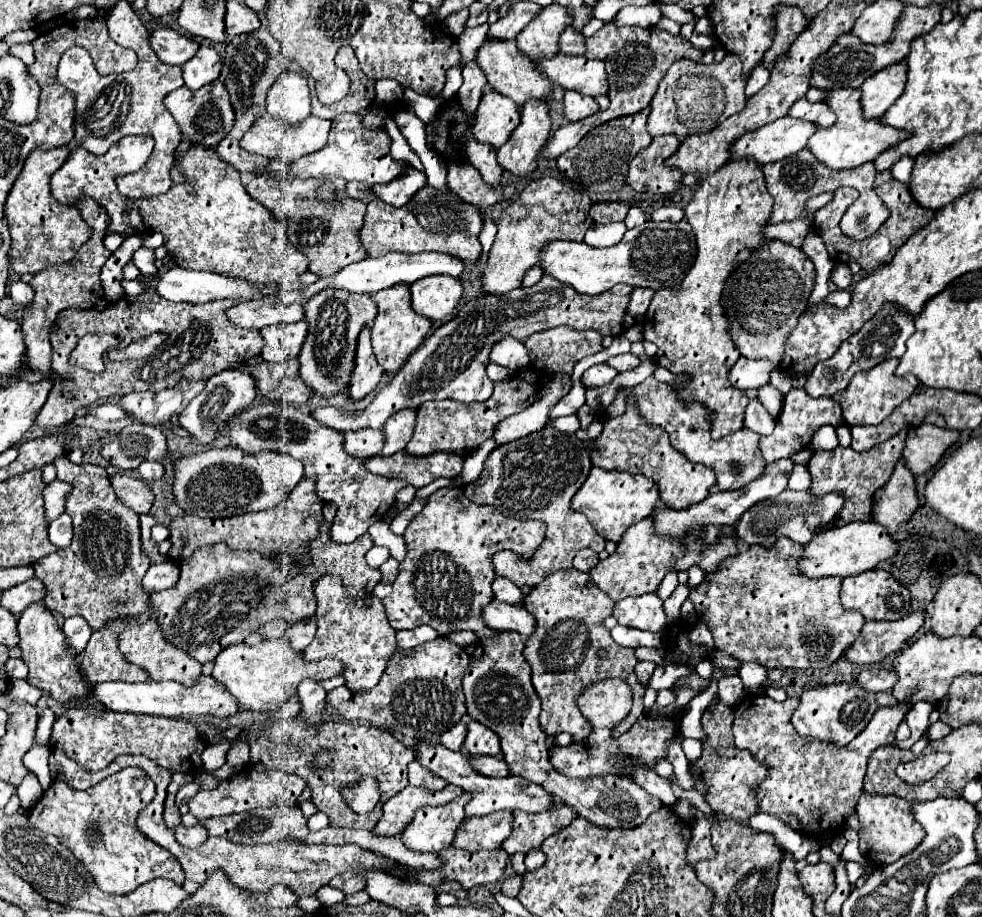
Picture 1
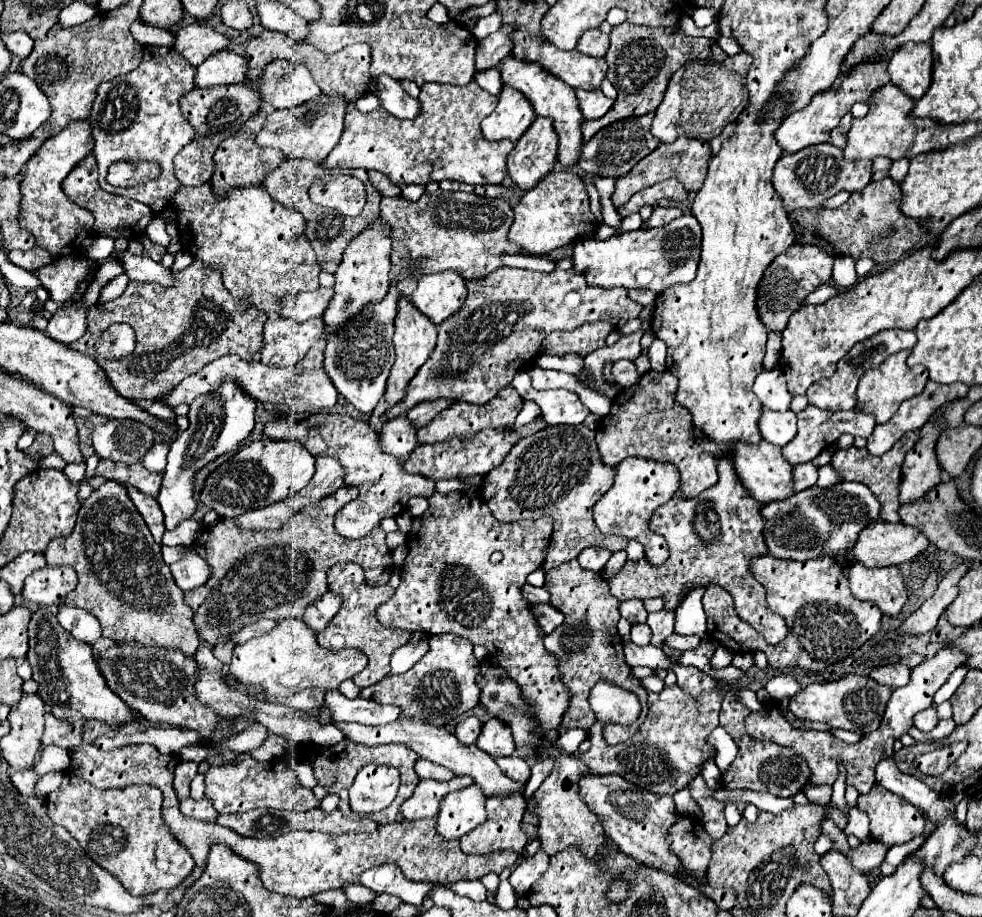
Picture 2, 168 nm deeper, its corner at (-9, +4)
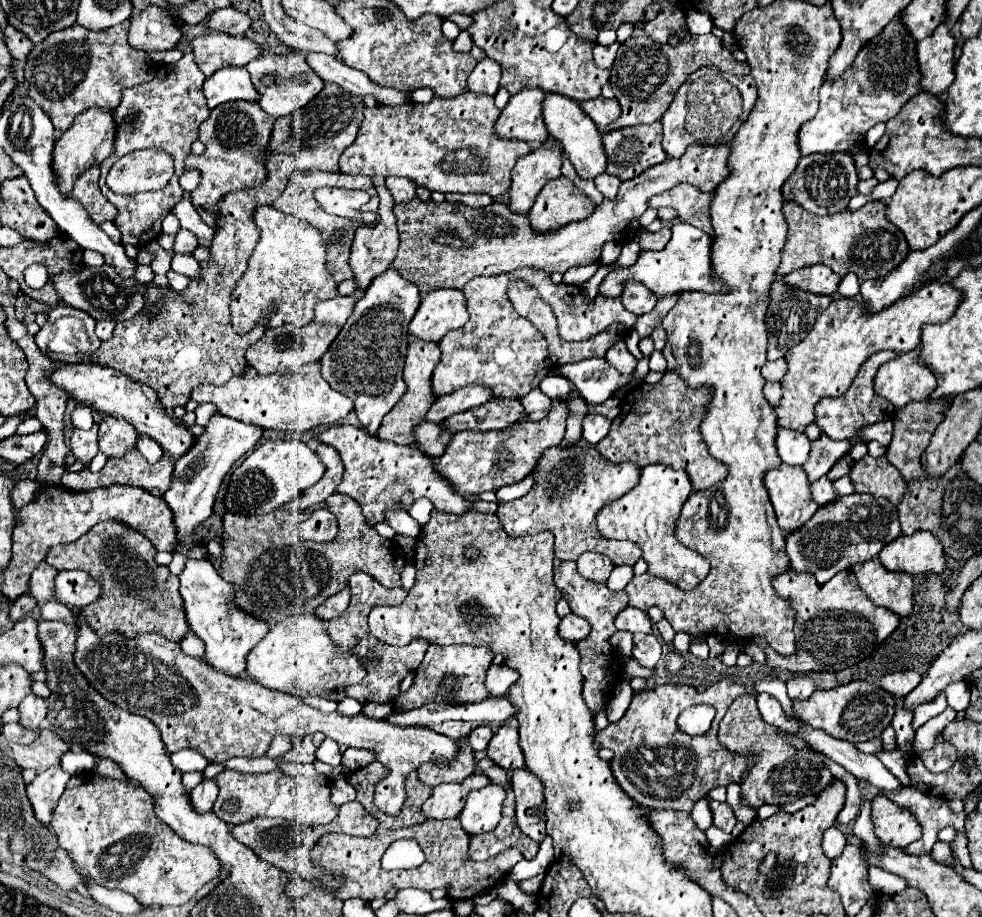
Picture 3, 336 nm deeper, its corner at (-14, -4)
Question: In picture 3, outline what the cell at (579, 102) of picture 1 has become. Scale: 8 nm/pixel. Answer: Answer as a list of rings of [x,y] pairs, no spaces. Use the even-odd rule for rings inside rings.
[[[603,96],[599,98],[593,98],[593,100],[585,100],[585,102],[579,102],[581,110],[597,124],[599,130],[603,130],[607,124],[611,124],[613,120],[619,118],[621,114],[621,108],[619,108],[619,102],[613,98],[613,100],[607,100]]]

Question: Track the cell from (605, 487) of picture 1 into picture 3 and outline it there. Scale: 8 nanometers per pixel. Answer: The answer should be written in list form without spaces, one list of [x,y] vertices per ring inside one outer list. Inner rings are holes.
[[[649,464],[641,468],[639,484],[633,490],[611,502],[607,508],[599,510],[599,514],[595,516],[597,528],[603,538],[635,542],[643,550],[643,560],[649,564],[649,574],[663,578],[679,586],[681,590],[691,590],[709,572],[707,560],[699,552],[679,544],[673,536],[675,520],[679,518],[681,506],[691,492],[691,482],[687,480],[687,474],[683,470],[673,470],[665,464]]]

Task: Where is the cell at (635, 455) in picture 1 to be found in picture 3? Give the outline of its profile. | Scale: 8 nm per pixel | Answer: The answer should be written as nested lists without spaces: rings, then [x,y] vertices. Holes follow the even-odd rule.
[[[665,372],[657,384],[641,382],[623,396],[621,412],[613,420],[609,434],[597,444],[597,450],[613,464],[633,462],[643,468],[659,462],[671,468],[683,468],[689,474],[693,490],[707,490],[727,476],[727,468],[707,452],[707,444],[699,432],[703,408],[709,398],[709,388],[687,388],[677,372]]]

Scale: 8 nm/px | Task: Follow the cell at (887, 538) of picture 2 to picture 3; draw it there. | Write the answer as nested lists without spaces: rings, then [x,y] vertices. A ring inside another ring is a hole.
[[[915,532],[911,536],[901,534],[879,552],[879,562],[887,570],[907,574],[945,570],[943,546],[935,536],[931,536],[931,532]]]

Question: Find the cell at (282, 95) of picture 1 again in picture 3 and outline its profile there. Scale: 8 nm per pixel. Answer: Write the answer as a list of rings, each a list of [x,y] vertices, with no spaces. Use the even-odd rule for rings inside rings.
[[[287,52],[287,54],[263,54],[247,64],[247,70],[251,74],[253,86],[259,92],[259,106],[271,114],[273,118],[287,116],[299,108],[303,108],[309,100],[313,100],[323,90],[323,80],[309,68],[309,64],[303,60],[301,52]]]

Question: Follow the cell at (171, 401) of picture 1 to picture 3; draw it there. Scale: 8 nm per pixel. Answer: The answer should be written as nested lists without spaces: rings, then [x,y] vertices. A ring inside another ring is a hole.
[[[319,362],[303,366],[297,374],[283,374],[283,376],[261,376],[253,366],[249,366],[239,376],[227,380],[227,384],[223,386],[211,386],[211,384],[195,386],[191,398],[197,404],[211,402],[217,406],[221,414],[231,416],[235,420],[243,420],[259,428],[275,428],[287,432],[305,432],[309,428],[325,424],[331,426],[341,422],[353,410],[353,400],[335,392],[321,378]]]

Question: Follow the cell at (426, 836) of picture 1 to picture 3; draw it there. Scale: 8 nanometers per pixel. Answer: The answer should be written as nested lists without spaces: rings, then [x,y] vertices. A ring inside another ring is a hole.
[[[489,784],[483,790],[469,792],[467,802],[459,814],[461,828],[469,836],[491,832],[501,820],[503,800],[505,800],[505,792],[495,784]]]

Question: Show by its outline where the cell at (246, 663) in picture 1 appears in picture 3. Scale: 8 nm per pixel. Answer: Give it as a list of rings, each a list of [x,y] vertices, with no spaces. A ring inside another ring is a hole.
[[[307,614],[291,616],[285,622],[271,626],[269,634],[247,656],[247,674],[265,688],[287,692],[301,700],[307,696],[321,696],[341,702],[345,698],[345,688],[359,684],[367,676],[367,670],[355,654],[339,652],[331,644],[323,620]]]

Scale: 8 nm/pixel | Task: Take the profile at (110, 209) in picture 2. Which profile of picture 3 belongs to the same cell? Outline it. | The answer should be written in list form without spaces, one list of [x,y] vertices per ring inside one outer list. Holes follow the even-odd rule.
[[[91,166],[75,182],[71,196],[87,210],[93,224],[99,226],[103,222],[115,222],[117,208],[103,198],[97,182],[99,182],[99,166]]]

